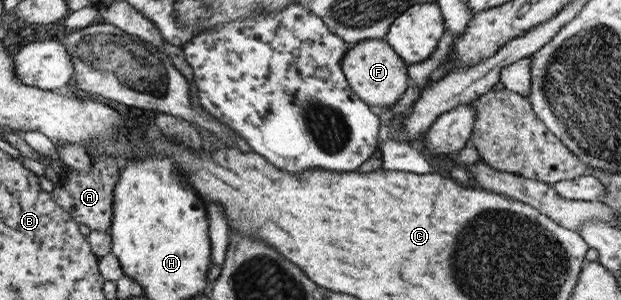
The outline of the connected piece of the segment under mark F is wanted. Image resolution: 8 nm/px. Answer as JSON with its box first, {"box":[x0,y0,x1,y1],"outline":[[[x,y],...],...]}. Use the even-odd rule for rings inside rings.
{"box":[342,38,411,112],"outline":[[[383,38],[365,39],[351,45],[343,58],[342,68],[355,95],[378,112],[395,106],[411,86],[406,63]]]}

